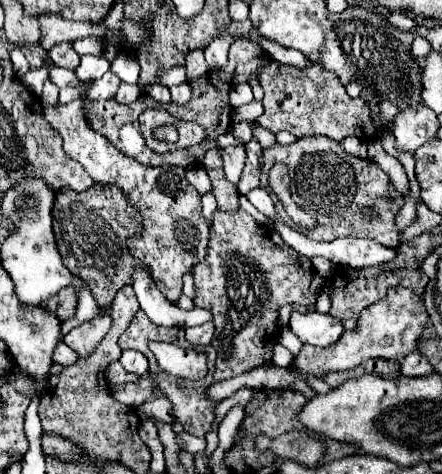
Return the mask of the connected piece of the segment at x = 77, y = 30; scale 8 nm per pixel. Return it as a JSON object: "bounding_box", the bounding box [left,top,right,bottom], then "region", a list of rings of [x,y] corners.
{"bounding_box":[39,16,105,50],"region":[[[39,16],[41,22],[41,30],[43,30],[43,38],[41,38],[41,46],[45,50],[49,50],[51,46],[59,44],[59,42],[73,42],[79,38],[87,38],[87,36],[101,36],[103,38],[103,28],[105,24],[87,24],[87,22],[69,22],[63,20],[61,16]]]}

